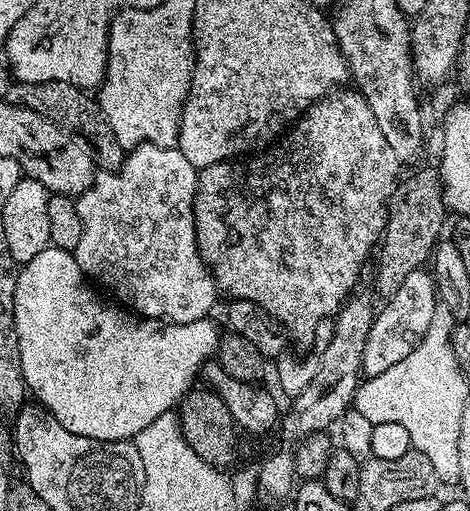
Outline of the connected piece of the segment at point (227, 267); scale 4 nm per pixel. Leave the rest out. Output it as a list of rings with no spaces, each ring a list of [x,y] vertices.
[[[336,90],[324,96],[322,100],[316,100],[315,103],[310,104],[307,111],[295,121],[290,131],[282,138],[276,139],[266,150],[256,151],[238,162],[214,164],[208,168],[198,169],[197,172],[199,178],[195,187],[197,246],[204,264],[215,280],[216,289],[220,293],[228,292],[228,297],[236,300],[256,303],[292,341],[295,339],[295,344],[299,348],[309,347],[315,340],[315,331],[318,330],[319,323],[322,320],[330,321],[341,305],[346,302],[347,297],[358,289],[355,287],[359,284],[363,263],[367,259],[368,261],[372,259],[377,245],[383,239],[383,228],[387,225],[387,203],[401,179],[401,165],[397,154],[387,144],[385,134],[381,134],[381,126],[377,126],[377,118],[373,118],[373,110],[369,110],[369,102],[365,102],[365,98],[358,90],[343,91],[347,90]]]

